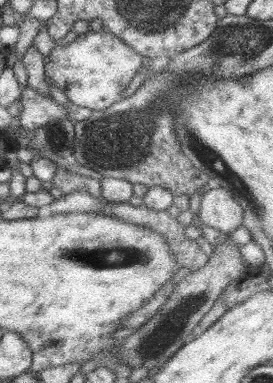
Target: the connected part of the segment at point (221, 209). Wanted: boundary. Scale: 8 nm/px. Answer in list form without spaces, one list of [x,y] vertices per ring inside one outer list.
[[[214,185],[202,195],[196,218],[229,235],[243,223],[243,208],[229,190]]]

